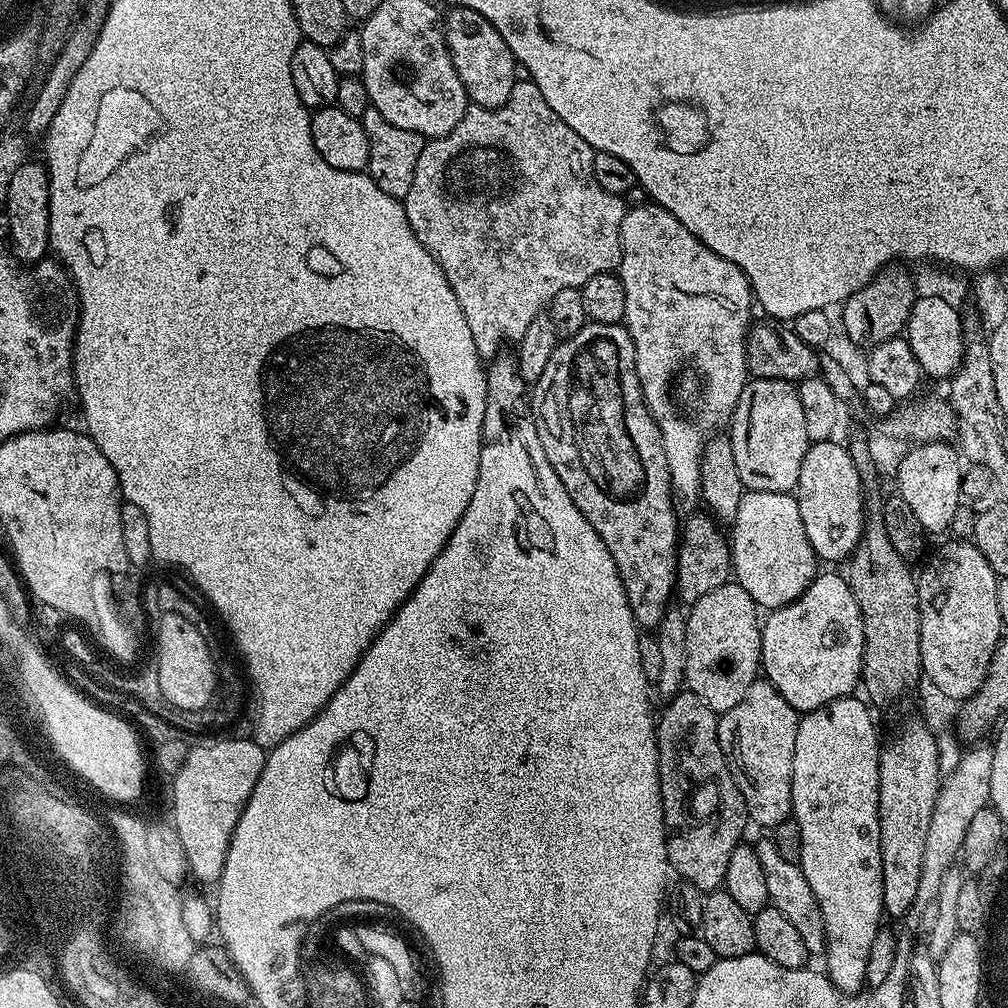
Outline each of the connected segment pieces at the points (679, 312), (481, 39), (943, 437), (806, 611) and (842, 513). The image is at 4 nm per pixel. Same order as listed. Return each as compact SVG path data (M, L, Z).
M649 202L637 208L628 208L625 211L622 218L622 230L620 231L620 245L622 246L622 258L620 259L618 275L622 286L626 290L626 314L622 323L634 342L636 373L638 374L640 389L644 395L644 404L648 408L648 413L654 418L664 443L664 453L670 470L673 493L679 499L680 496L684 500L692 500L695 496L697 499L701 495L700 463L704 457L704 448L707 447L709 440L713 439L717 433L731 425L732 415L738 406L738 398L750 379L747 340L750 325L754 320L752 319L752 308L754 312L752 287L748 285L747 278L742 274L742 270L738 270L738 266L726 262L726 258L714 254L714 250L710 250L697 236L690 234L690 230L686 230L686 226L682 226L682 222L678 222L678 218L674 218L674 214L670 214L655 202Z
M449 8L442 20L444 41L469 101L477 108L502 107L510 98L510 90L514 90L518 79L518 65L510 46L506 46L502 34L498 34L498 30L489 20L482 18L482 14L469 8Z
M922 400L904 410L895 409L887 416L879 417L866 433L867 449L874 461L876 472L882 478L893 479L909 447L917 444L943 443L951 441L956 433L956 418L945 400Z
M817 575L798 599L769 611L767 616L768 621L763 621L760 633L762 672L768 683L779 690L782 698L786 698L791 708L807 714L851 693L848 691L858 684L864 666L864 623L856 595L852 593L852 585L843 575Z
M835 439L809 443L796 483L798 491L795 498L800 503L802 526L810 546L821 561L851 557L866 528L866 500L862 495L858 470L847 447L836 443Z

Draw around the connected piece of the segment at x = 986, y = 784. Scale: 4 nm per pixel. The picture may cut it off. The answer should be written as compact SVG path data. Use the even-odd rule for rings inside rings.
M988 745L966 749L961 753L957 765L941 781L940 792L936 797L934 814L931 815L929 833L926 834L925 853L921 881L915 894L913 909L925 912L931 909L941 892L942 878L953 867L952 862L963 851L966 829L979 810L989 805L991 796L990 770L993 768L994 750Z

